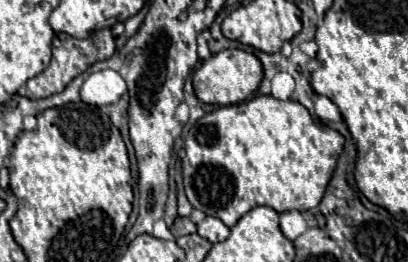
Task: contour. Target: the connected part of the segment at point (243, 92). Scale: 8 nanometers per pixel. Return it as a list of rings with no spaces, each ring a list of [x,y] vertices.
[[[226,49],[220,53],[214,53],[210,59],[202,61],[192,77],[194,93],[202,103],[210,105],[234,105],[240,101],[246,101],[260,85],[264,73],[262,63],[242,49]]]

